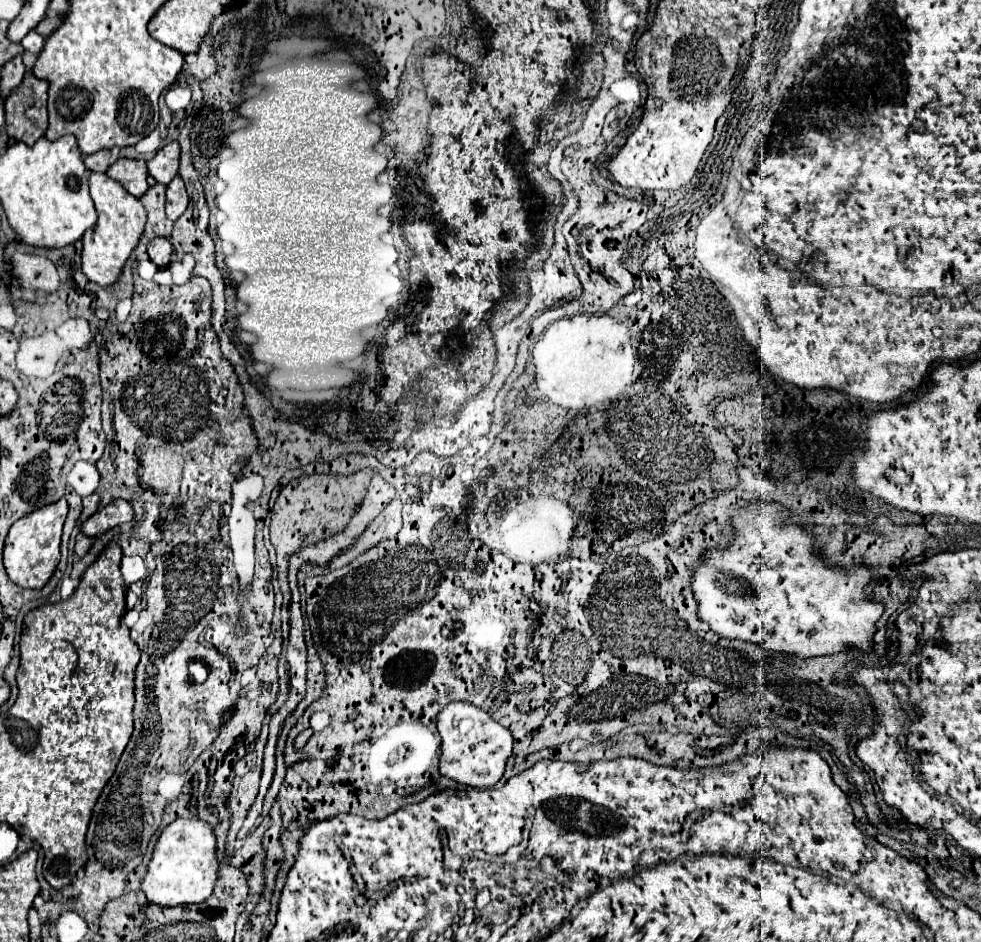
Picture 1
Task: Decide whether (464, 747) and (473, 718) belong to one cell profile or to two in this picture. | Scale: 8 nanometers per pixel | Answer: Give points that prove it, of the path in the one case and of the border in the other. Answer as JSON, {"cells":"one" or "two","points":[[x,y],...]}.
{"cells":"one","points":[[467,741]]}

